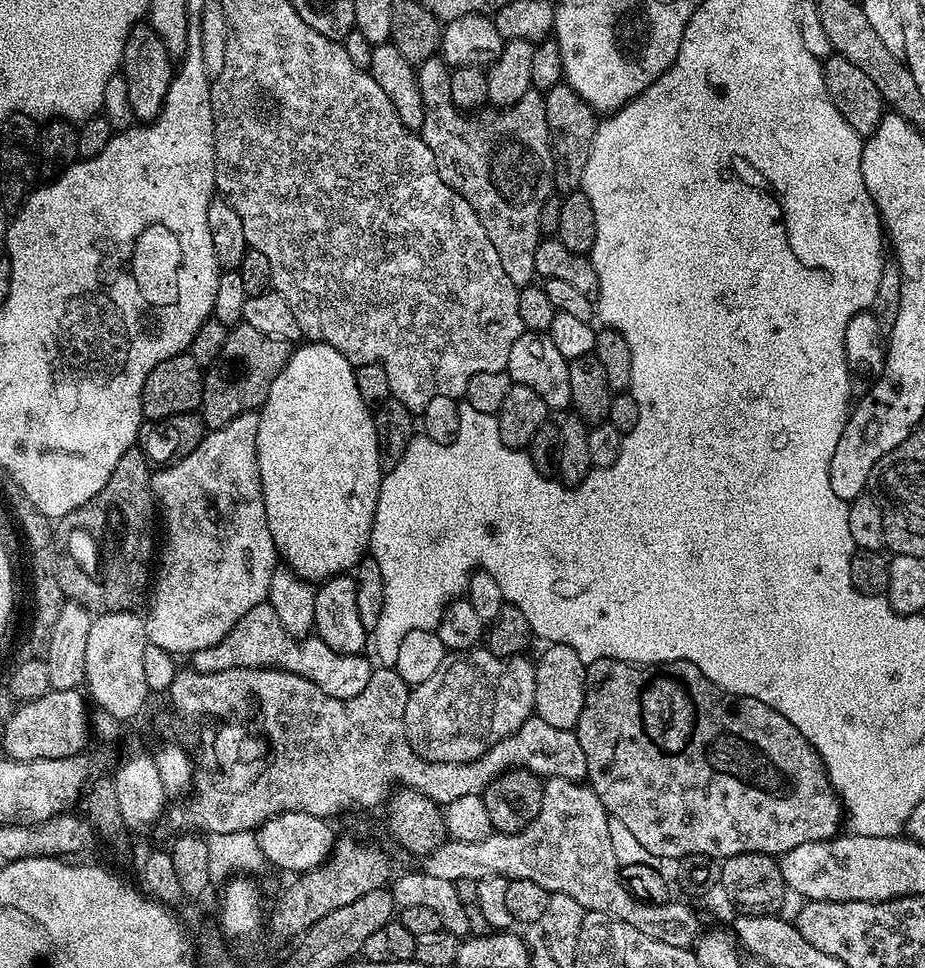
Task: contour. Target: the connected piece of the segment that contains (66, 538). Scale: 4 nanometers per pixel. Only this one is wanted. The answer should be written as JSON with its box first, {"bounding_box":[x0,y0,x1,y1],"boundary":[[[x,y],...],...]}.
{"bounding_box":[52,446,158,614],"boundary":[[[134,446],[118,458],[114,474],[90,502],[55,521],[52,530],[54,584],[63,595],[64,592],[68,595],[65,597],[71,603],[81,604],[93,614],[130,612],[145,603],[154,566],[154,514],[158,506],[152,492],[153,475],[142,450]]]}

